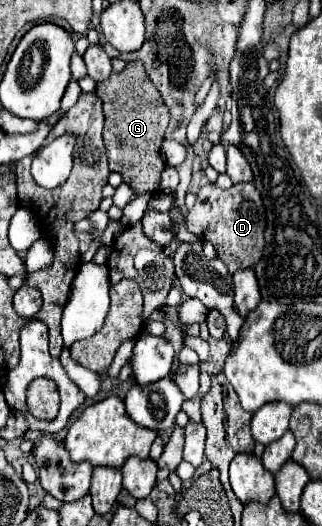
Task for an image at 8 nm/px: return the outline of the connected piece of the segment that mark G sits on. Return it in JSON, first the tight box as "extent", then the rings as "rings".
{"extent":[95,62,169,196],"rings":[[[127,62],[123,72],[113,72],[105,82],[97,84],[95,92],[103,100],[103,140],[111,172],[119,172],[137,196],[157,192],[161,172],[165,170],[165,160],[161,158],[161,142],[169,124],[169,108],[165,106],[159,90],[149,82],[143,62]]]}

